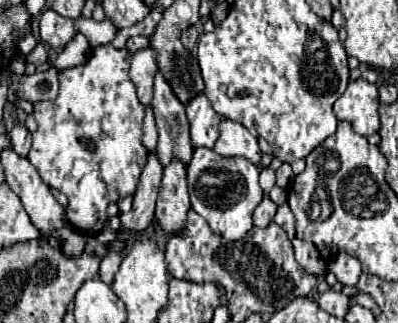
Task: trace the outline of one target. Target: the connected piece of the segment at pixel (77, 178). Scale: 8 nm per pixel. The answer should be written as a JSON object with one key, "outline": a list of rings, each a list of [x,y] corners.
{"outline":[[[104,44],[100,48],[94,48],[84,64],[62,70],[58,74],[60,94],[56,100],[34,104],[34,118],[38,122],[38,130],[32,134],[32,148],[28,160],[32,162],[32,166],[36,166],[48,186],[68,196],[66,216],[70,224],[88,234],[96,234],[104,228],[106,206],[110,202],[134,194],[140,172],[148,158],[148,150],[142,144],[144,104],[136,96],[136,88],[128,76],[128,68],[128,50],[114,50],[112,44]]]}

